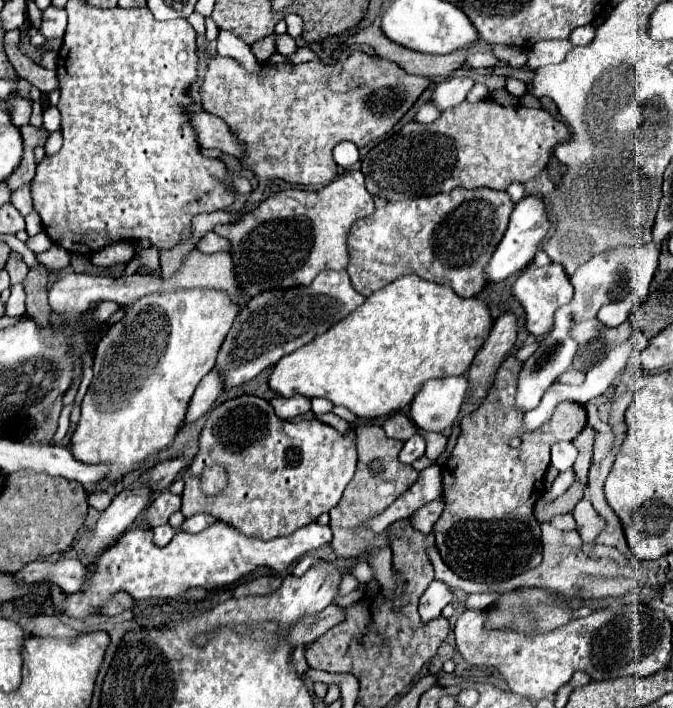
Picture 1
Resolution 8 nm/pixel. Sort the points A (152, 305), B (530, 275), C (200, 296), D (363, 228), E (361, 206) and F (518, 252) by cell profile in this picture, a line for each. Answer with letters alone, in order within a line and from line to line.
A C
B
D
E
F

